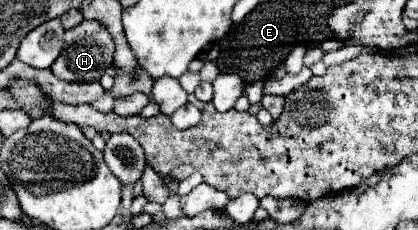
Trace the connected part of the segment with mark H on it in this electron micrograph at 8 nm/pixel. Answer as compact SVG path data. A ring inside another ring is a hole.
M84 20L80 26L66 30L66 50L62 50L58 62L54 62L50 70L60 80L90 84L90 82L98 82L100 76L110 68L112 56L114 56L114 42L110 34L106 34L106 30L98 26L98 22Z

